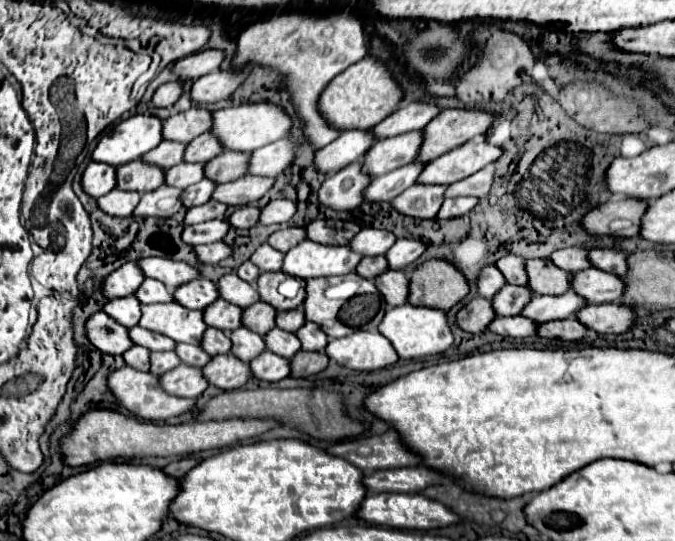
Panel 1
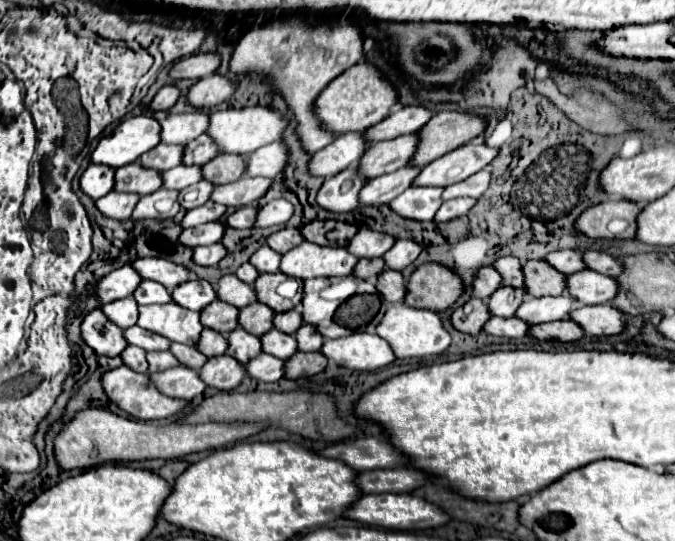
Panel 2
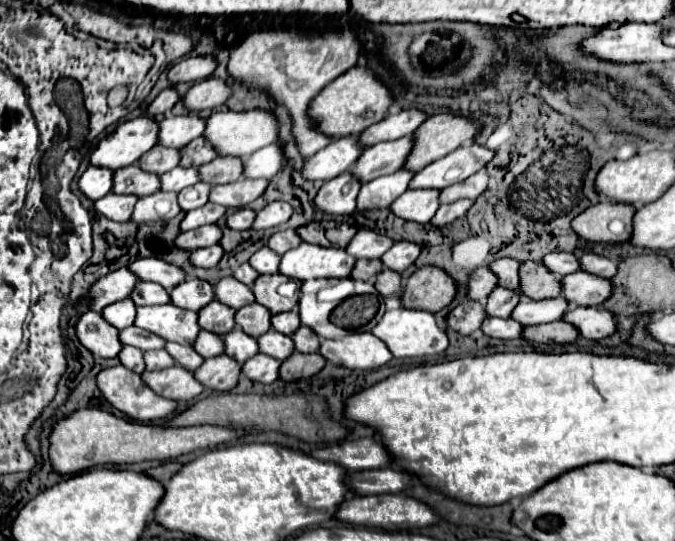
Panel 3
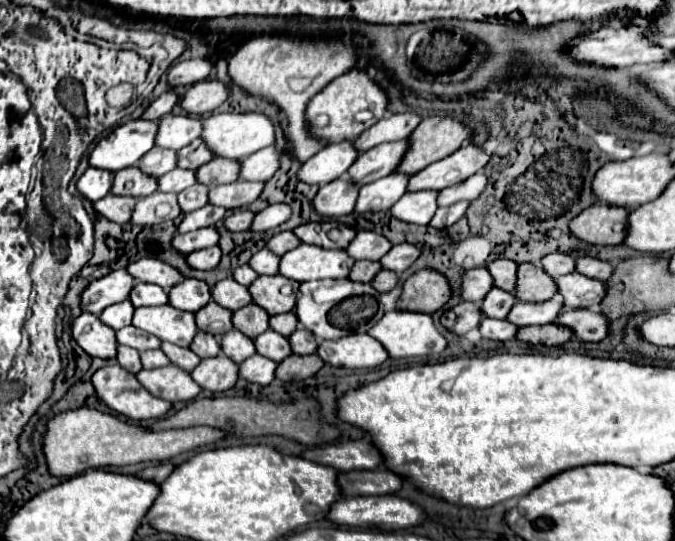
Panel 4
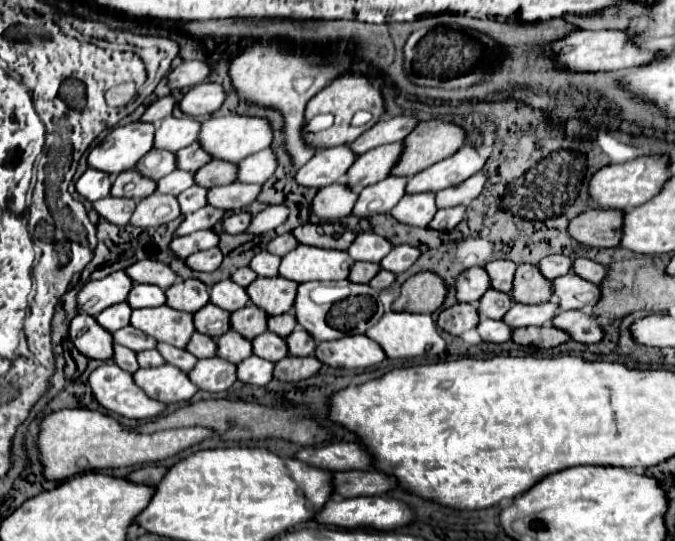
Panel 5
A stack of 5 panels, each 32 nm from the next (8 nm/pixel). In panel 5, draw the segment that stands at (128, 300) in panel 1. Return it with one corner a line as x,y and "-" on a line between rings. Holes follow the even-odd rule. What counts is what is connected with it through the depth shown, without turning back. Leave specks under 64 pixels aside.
120,302
116,306
110,306
106,308
104,312
100,312
100,316
96,318
100,322
100,326
104,326
106,330
110,332
116,332
124,326
130,324
130,314
132,314
132,308
128,302

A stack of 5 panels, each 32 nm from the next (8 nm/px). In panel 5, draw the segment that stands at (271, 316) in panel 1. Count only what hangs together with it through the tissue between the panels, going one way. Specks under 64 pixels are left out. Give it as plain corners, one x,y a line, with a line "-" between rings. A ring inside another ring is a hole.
250,304
250,306
244,306
244,308
236,310
236,312
232,312
230,324
232,324
232,328
234,328
236,332
240,332
244,338
254,340
258,334
262,334
262,332
268,330
268,328
266,328
266,324
268,324
268,314
266,314
262,308

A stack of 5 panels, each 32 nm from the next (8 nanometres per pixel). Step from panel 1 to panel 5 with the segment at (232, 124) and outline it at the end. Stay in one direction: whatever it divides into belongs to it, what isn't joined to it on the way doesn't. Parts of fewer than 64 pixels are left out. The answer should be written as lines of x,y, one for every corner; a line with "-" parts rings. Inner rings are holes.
236,114
210,116
202,122
198,140
206,148
206,152
210,152
214,158
238,164
246,156
262,148
268,148
272,144
272,126
266,118
260,118
260,116
236,116

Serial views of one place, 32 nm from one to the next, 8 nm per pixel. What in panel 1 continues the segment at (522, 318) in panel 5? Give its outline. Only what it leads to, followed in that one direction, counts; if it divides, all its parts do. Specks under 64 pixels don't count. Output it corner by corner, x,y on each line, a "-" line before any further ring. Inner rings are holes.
568,290
560,296
534,296
528,308
524,308
522,316
528,316
542,324
550,320
564,320
570,316
576,316
576,312
582,306
586,306
586,300
574,290

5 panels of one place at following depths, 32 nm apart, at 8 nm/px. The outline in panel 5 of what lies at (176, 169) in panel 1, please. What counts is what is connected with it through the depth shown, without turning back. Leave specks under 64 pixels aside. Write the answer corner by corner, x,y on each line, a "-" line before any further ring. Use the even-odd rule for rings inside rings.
176,168
174,172
170,172
168,176
164,176
164,178
158,180
158,188
156,190
162,192
162,194
174,194
174,196
178,196
186,188
190,188
192,184
194,184
194,174

